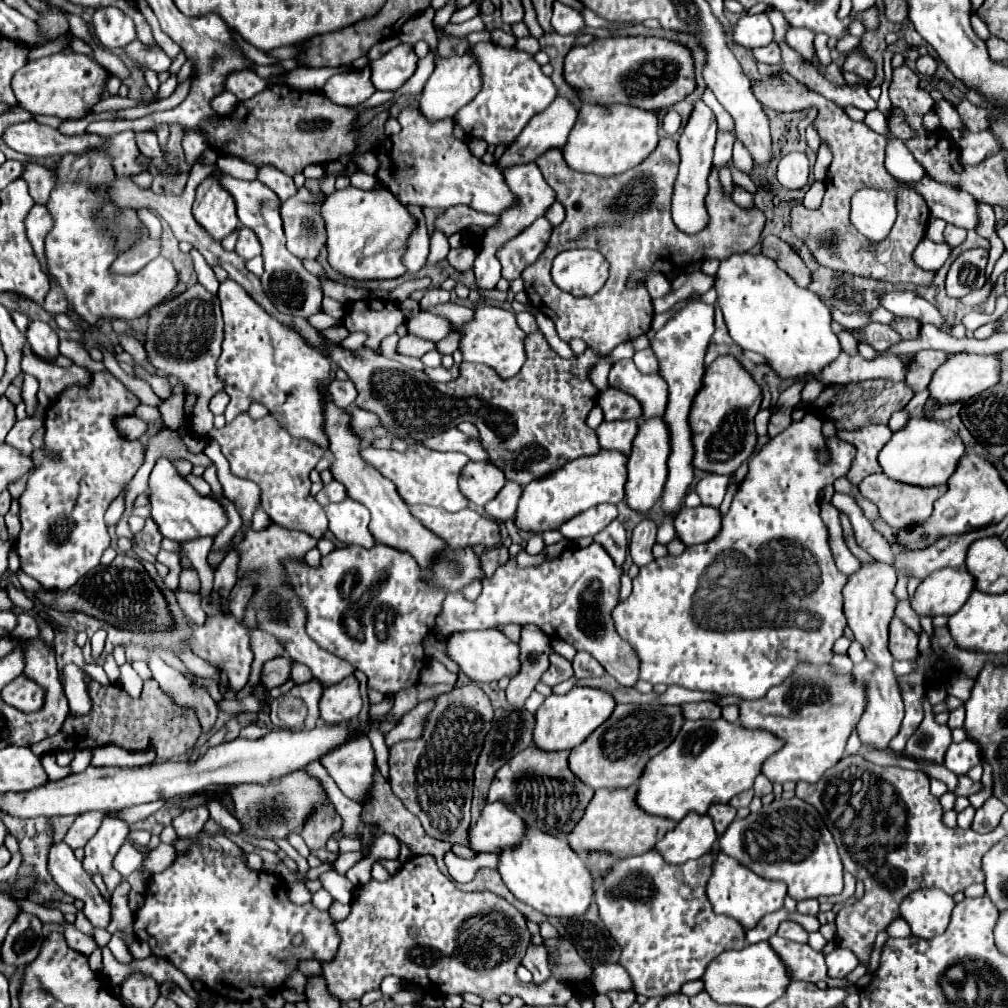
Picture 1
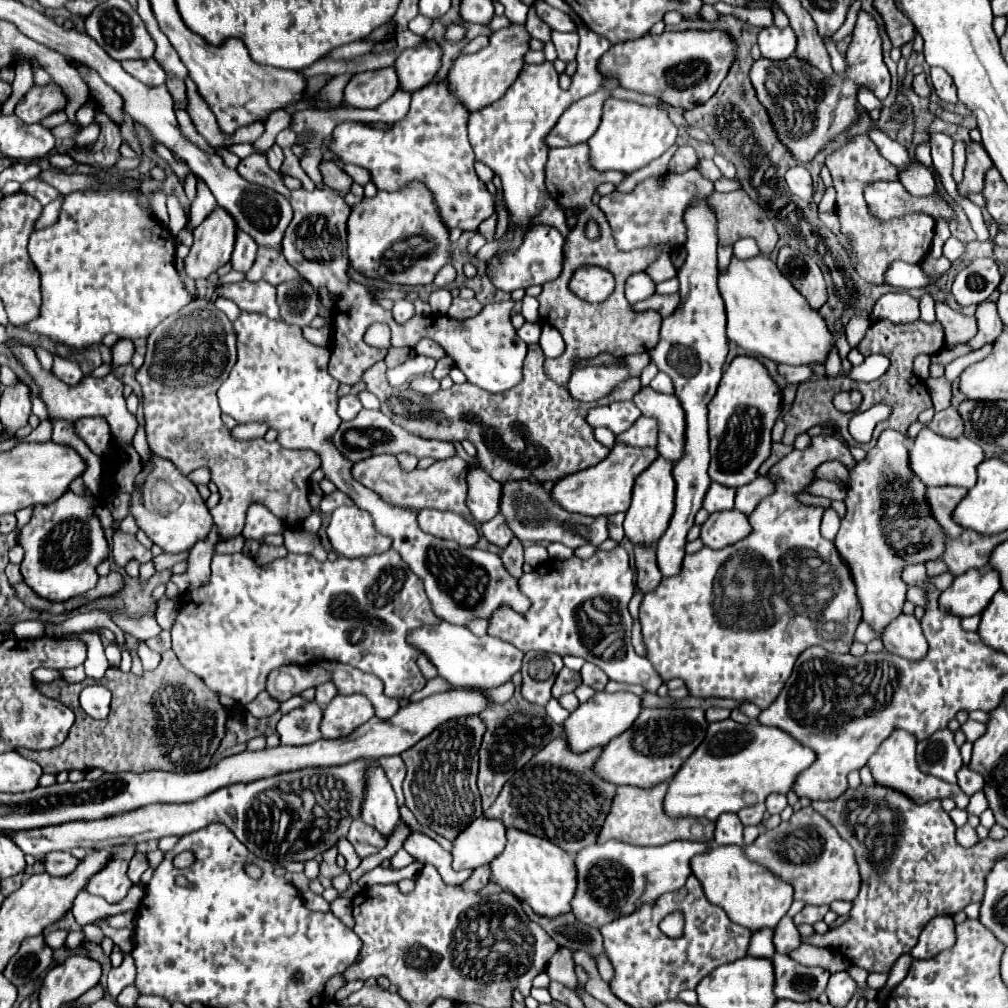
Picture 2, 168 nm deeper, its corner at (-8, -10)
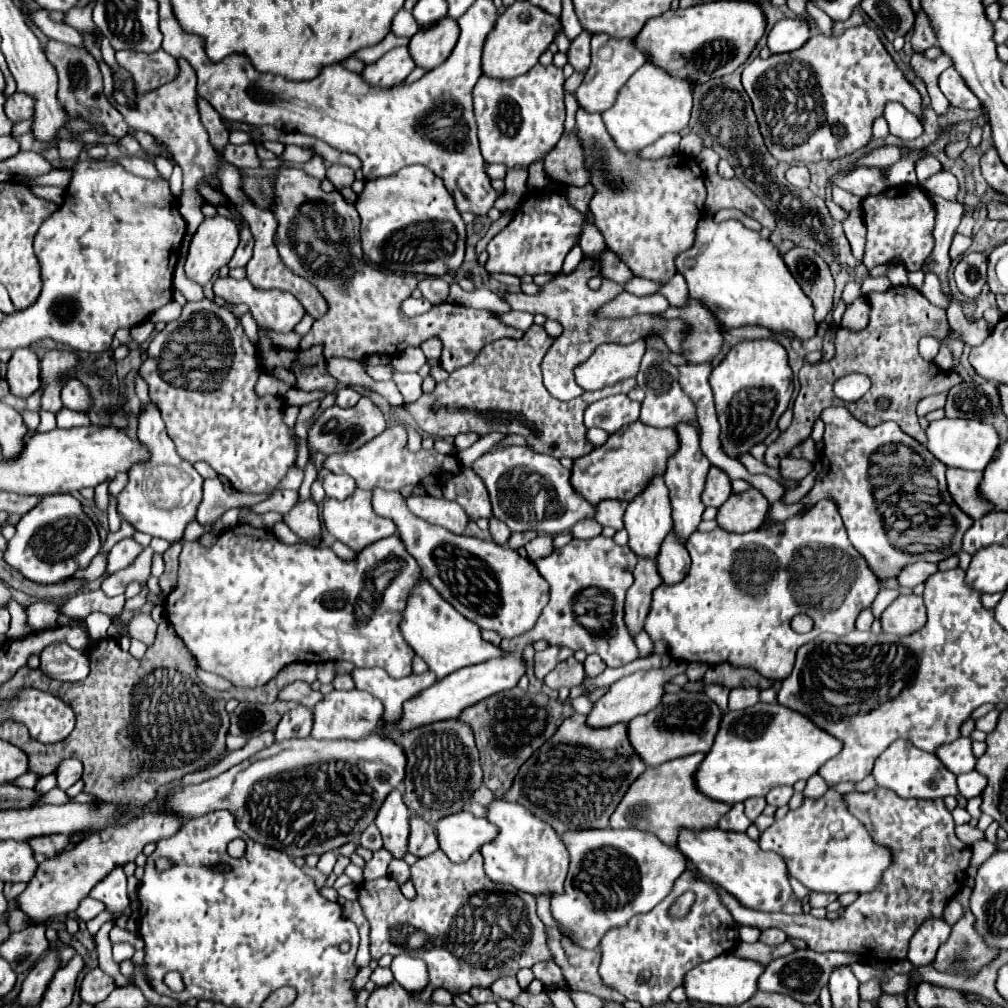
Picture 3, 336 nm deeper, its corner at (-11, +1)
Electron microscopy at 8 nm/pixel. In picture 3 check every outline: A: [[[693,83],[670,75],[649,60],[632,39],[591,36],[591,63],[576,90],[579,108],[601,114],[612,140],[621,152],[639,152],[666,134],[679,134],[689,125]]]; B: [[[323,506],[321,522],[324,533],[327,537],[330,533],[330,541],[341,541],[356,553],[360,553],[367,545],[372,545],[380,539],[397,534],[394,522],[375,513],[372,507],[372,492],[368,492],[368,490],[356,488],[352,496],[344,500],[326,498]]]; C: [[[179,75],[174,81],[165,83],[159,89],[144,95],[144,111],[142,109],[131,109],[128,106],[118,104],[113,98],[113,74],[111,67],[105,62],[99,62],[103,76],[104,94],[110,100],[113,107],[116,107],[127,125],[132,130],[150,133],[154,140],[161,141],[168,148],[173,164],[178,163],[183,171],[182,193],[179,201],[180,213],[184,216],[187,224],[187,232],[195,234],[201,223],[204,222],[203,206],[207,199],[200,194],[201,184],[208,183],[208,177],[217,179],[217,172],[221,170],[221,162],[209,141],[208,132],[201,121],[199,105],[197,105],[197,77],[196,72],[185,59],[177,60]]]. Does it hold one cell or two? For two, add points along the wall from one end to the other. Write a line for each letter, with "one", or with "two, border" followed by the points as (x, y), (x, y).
A: two, border (649, 60), (625, 82), (619, 89), (615, 100), (600, 113)
B: one
C: one

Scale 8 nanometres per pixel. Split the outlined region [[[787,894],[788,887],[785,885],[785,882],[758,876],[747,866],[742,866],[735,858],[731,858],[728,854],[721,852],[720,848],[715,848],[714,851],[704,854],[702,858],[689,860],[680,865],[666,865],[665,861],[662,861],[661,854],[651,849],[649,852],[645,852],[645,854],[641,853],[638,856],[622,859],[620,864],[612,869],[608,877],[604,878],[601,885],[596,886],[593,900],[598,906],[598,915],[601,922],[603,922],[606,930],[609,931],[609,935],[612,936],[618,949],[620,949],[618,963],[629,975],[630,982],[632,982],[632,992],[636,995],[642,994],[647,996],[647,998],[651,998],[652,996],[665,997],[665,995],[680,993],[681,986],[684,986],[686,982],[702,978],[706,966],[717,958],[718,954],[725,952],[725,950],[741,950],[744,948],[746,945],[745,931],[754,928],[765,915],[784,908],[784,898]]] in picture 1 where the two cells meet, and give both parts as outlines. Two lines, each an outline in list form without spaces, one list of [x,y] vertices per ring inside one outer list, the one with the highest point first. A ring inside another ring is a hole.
[[[715,848],[715,851],[716,858],[712,864],[711,878],[706,886],[707,897],[715,913],[731,916],[747,931],[754,928],[765,915],[784,908],[784,898],[788,894],[785,882],[758,876],[747,866],[742,866],[735,858],[721,852],[720,848]]]
[[[651,849],[645,854],[622,859],[601,885],[594,889],[593,900],[598,906],[598,915],[612,936],[620,956],[618,963],[629,975],[632,992],[651,998],[680,993],[681,986],[699,980],[709,962],[725,950],[741,950],[746,945],[745,928],[731,916],[719,915],[707,897],[706,886],[711,878],[716,851],[702,858],[689,860],[680,865],[666,865],[661,854]]]

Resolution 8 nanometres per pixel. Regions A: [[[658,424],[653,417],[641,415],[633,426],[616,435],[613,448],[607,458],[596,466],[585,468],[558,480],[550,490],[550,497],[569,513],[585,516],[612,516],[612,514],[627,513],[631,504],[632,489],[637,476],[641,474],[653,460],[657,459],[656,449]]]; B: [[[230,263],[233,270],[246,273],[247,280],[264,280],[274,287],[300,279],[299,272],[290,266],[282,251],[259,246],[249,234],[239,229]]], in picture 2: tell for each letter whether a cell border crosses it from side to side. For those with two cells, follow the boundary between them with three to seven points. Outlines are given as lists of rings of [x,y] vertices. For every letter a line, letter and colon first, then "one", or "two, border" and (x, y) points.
A: two, border (615, 443), (635, 447), (655, 448)
B: two, border (259, 246), (252, 265), (245, 272)

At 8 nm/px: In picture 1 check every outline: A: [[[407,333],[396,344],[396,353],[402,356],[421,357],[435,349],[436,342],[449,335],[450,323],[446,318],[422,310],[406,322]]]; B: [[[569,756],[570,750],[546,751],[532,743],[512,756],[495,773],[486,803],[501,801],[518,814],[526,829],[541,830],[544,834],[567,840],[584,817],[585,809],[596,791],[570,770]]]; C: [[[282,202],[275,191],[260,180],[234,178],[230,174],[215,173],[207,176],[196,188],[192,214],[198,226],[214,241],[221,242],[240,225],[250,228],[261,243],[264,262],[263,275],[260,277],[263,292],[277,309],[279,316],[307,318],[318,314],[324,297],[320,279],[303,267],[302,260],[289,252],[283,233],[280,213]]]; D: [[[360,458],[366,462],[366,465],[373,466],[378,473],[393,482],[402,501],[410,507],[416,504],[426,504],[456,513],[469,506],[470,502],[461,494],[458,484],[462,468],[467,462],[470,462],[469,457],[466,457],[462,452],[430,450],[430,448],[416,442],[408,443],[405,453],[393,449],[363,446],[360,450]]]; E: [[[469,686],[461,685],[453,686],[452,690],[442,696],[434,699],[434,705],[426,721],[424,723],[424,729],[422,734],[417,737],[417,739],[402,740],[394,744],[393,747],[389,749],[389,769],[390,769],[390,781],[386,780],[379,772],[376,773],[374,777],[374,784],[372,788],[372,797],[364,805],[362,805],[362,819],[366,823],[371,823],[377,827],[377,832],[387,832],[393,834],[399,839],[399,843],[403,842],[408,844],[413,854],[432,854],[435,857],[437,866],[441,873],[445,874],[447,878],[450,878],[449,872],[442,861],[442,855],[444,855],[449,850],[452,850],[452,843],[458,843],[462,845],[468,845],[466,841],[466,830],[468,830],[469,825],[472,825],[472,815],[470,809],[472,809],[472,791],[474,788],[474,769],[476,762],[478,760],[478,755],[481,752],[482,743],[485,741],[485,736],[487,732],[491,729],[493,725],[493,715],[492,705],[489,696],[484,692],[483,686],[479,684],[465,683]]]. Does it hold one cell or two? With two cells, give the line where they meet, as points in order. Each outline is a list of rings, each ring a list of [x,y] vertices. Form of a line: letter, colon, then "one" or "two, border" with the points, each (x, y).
A: two, border (408, 335), (416, 335), (429, 339), (434, 343)
B: one
C: two, border (215, 174), (220, 186), (233, 199), (236, 218), (240, 224)
D: one
E: two, border (390, 781), (391, 791), (419, 820), (422, 828), (436, 839), (443, 839), (451, 843)

